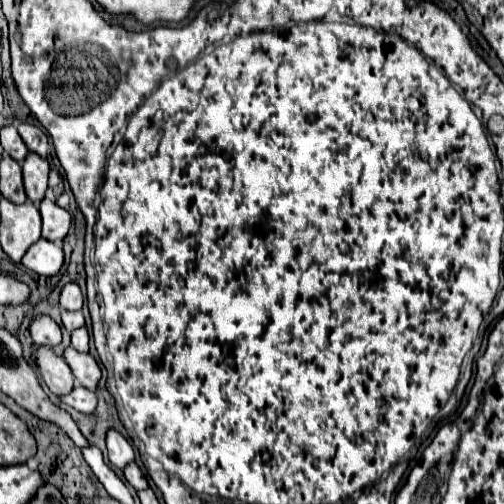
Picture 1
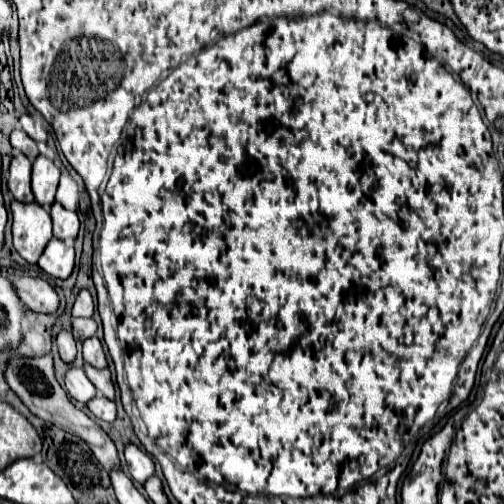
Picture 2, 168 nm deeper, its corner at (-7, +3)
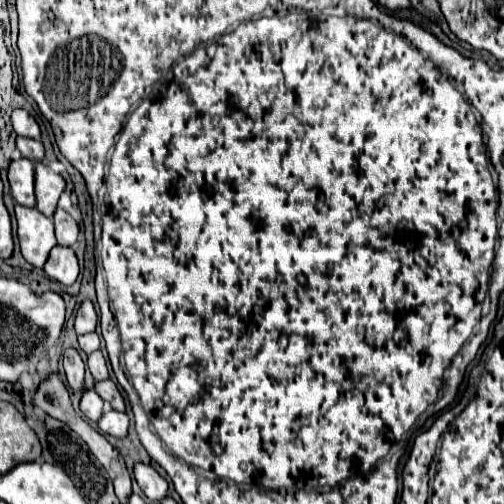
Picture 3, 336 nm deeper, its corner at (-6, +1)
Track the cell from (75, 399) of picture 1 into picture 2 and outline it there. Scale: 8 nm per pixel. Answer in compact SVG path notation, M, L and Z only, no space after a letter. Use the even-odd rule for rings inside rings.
M98 394L96 398L92 398L92 402L88 404L88 410L104 422L114 422L116 420L116 404L108 398L104 398L102 394Z

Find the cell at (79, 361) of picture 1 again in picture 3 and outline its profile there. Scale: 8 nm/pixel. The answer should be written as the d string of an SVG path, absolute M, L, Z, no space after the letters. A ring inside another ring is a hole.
M97 380L95 382L95 392L113 408L119 412L125 412L125 402L121 392L117 390L117 386L113 384L113 380Z

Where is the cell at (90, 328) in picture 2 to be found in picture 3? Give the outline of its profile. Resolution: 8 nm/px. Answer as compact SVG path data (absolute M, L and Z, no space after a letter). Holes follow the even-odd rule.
M93 332L93 334L83 334L79 336L79 346L85 354L91 354L95 350L99 350L99 336Z

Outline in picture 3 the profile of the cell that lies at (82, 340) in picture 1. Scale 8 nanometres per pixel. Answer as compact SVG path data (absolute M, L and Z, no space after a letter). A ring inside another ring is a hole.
M95 350L95 352L89 354L89 358L87 358L87 366L89 366L89 370L91 370L91 374L93 374L95 380L105 380L105 378L109 376L105 358L103 358L103 354L101 354L99 350Z

